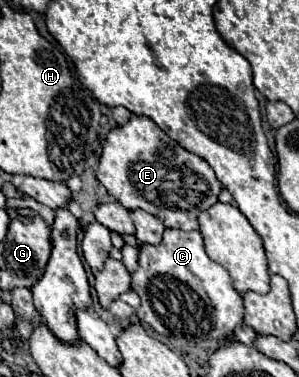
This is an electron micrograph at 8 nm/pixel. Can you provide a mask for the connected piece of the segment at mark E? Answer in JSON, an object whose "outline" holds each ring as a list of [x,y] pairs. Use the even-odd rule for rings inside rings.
{"outline":[[[131,116],[125,126],[117,126],[107,134],[97,180],[127,210],[143,208],[167,228],[179,230],[199,230],[197,216],[217,202],[223,188],[203,158],[187,152],[147,116]]]}

